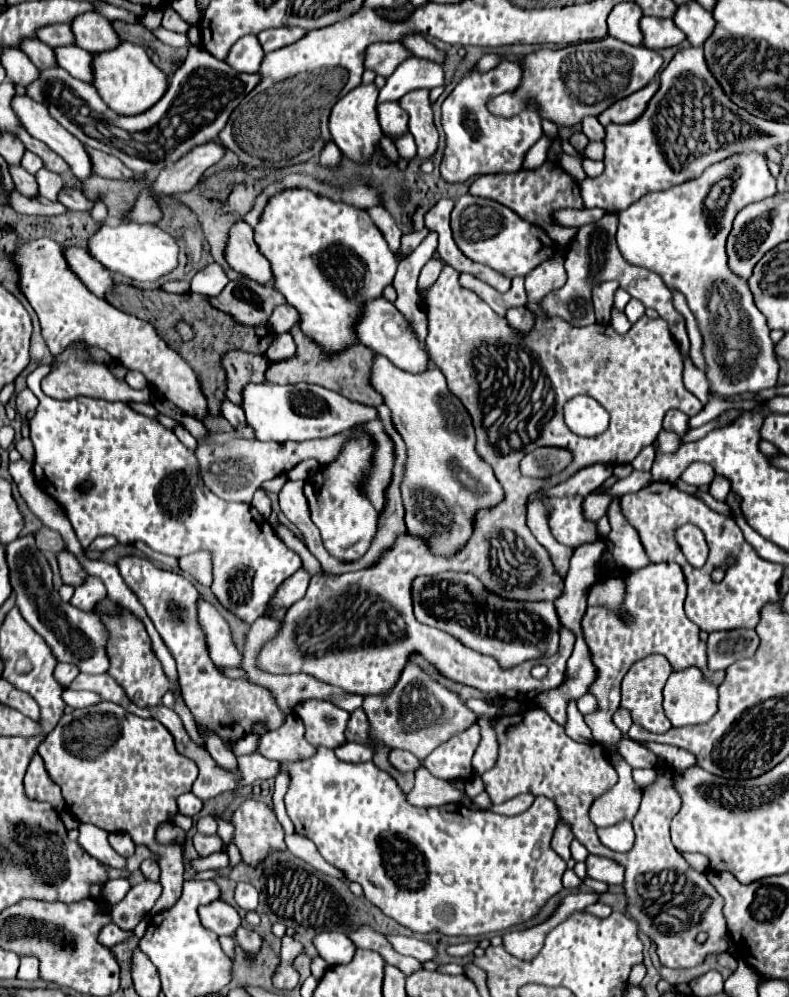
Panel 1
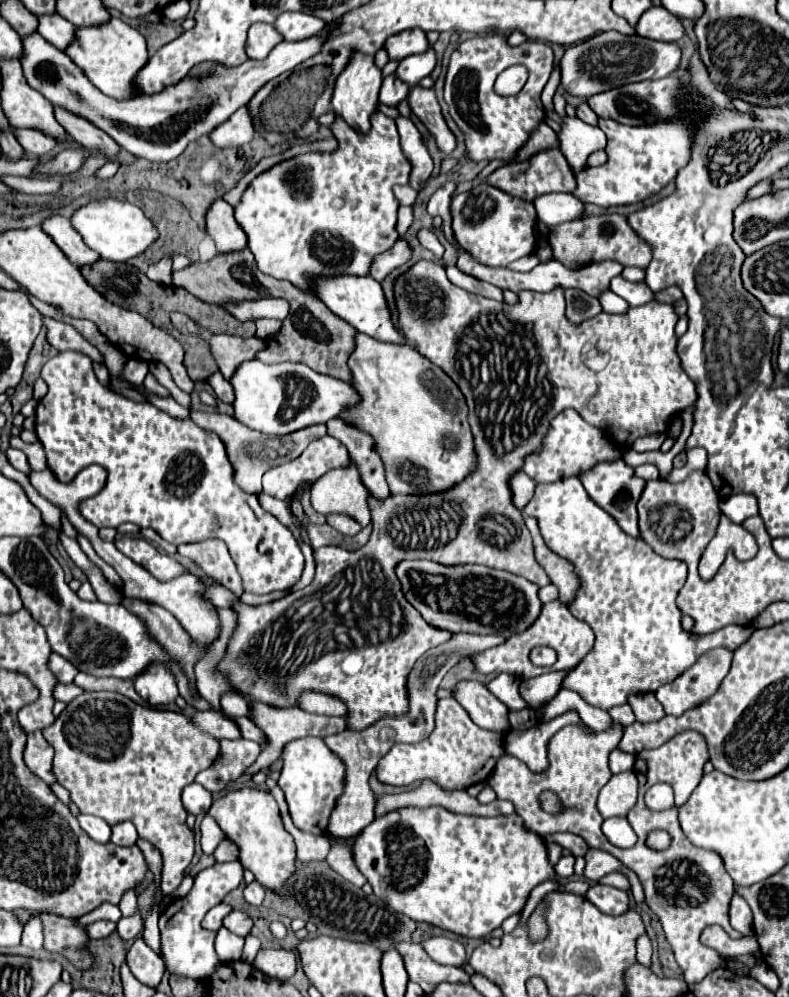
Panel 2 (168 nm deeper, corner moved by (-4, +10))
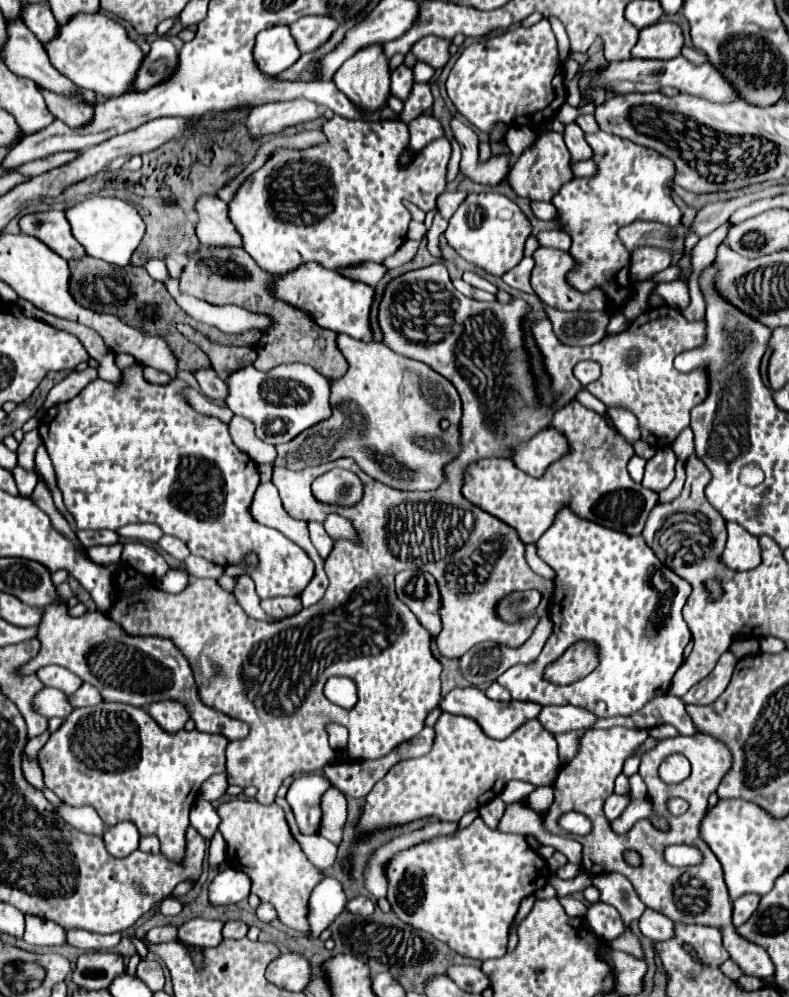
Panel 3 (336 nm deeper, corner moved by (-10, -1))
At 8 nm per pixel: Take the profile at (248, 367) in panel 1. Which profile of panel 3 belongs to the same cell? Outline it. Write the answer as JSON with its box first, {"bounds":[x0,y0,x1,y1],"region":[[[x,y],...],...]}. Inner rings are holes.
{"bounds":[177,324,257,382],"region":[[[179,324],[177,328],[179,328],[179,332],[183,336],[187,336],[193,344],[197,344],[209,356],[213,370],[225,382],[227,382],[227,378],[233,372],[237,372],[237,370],[253,364],[255,358],[257,358],[257,352],[253,348],[237,348],[237,346],[221,346],[221,344],[215,344],[215,342],[207,340],[201,332],[193,330],[187,324]]]}

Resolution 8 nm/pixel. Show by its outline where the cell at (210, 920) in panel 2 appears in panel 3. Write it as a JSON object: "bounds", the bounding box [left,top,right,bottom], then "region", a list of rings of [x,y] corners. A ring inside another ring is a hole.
{"bounds":[179,918,223,946],"region":[[[191,918],[179,928],[179,940],[195,944],[195,946],[219,946],[223,940],[223,922],[221,920],[205,920]]]}

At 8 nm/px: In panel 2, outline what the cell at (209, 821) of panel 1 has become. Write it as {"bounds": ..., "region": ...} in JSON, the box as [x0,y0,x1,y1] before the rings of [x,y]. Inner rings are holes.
{"bounds":[209,787,297,897],"region":[[[243,787],[227,791],[227,795],[213,801],[209,815],[219,823],[225,837],[239,847],[239,861],[255,875],[255,881],[265,889],[285,897],[285,883],[295,873],[297,851],[293,837],[285,831],[277,801],[267,789]]]}

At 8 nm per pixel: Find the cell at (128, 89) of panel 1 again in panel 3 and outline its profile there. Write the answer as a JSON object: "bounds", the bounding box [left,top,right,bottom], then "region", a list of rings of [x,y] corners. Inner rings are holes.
{"bounds":[45,12,145,100],"region":[[[101,12],[81,14],[61,26],[61,36],[57,36],[53,44],[45,44],[45,50],[59,72],[67,74],[79,88],[93,90],[107,100],[125,94],[133,86],[145,58],[139,44],[127,36],[125,28]]]}

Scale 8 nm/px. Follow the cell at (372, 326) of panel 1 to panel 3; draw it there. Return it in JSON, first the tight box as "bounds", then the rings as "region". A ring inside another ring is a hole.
{"bounds":[275,264,375,342],"region":[[[303,264],[301,268],[297,268],[297,272],[291,272],[289,276],[275,280],[275,296],[289,300],[291,304],[303,308],[305,312],[311,312],[313,320],[321,328],[329,328],[337,334],[347,334],[361,342],[373,340],[369,314],[371,314],[375,290],[363,282],[345,278],[339,272],[321,268],[319,264]]]}

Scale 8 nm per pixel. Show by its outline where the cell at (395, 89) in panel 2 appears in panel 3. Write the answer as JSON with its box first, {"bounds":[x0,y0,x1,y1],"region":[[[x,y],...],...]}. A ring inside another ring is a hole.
{"bounds":[391,64,413,102],"region":[[[401,64],[393,74],[391,74],[391,96],[399,98],[401,102],[409,98],[413,86],[413,70]]]}

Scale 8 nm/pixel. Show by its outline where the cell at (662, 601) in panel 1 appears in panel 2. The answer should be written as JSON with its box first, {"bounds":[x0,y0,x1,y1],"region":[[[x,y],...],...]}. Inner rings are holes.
{"bounds":[523,477,755,711],"region":[[[577,477],[537,485],[535,495],[523,509],[523,513],[537,519],[539,531],[547,547],[559,557],[571,561],[575,565],[575,573],[579,573],[579,589],[575,591],[575,597],[567,605],[567,609],[573,617],[589,623],[589,627],[595,631],[595,647],[573,671],[567,673],[561,687],[577,691],[593,707],[609,711],[615,705],[627,703],[627,697],[633,693],[653,693],[657,691],[657,687],[677,679],[705,651],[715,647],[735,651],[755,631],[755,625],[727,625],[711,635],[691,635],[689,631],[683,631],[683,613],[675,605],[675,599],[687,579],[687,565],[677,559],[663,559],[653,549],[649,549],[649,545],[641,539],[627,535],[607,511],[603,511],[599,505],[591,501],[591,497],[587,495],[585,487]]]}

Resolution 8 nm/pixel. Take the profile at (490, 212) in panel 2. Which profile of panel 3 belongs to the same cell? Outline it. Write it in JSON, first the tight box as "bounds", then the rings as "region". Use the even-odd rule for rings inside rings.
{"bounds":[445,192,531,276],"region":[[[479,192],[469,194],[457,212],[449,220],[445,238],[449,246],[467,262],[483,268],[493,276],[503,276],[515,268],[523,258],[525,240],[531,234],[531,222],[519,210],[519,206],[503,194],[497,192]]]}

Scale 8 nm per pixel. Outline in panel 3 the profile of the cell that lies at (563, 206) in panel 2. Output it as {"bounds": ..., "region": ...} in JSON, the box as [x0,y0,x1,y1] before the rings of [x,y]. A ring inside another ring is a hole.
{"bounds":[531,202,559,220],"region":[[[531,202],[531,208],[539,220],[555,220],[559,216],[557,208],[553,208],[551,202]]]}

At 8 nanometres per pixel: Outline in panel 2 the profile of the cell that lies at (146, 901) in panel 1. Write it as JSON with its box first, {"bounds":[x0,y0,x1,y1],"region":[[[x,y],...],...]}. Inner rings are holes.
{"bounds":[117,913,141,941],"region":[[[135,913],[133,917],[121,917],[121,921],[117,923],[117,933],[123,941],[133,939],[139,931],[141,931],[141,915],[139,913]]]}

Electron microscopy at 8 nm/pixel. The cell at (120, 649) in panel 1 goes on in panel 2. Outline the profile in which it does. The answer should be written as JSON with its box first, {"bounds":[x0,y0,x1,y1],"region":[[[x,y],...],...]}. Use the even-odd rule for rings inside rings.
{"bounds":[135,665,177,707],"region":[[[151,665],[145,673],[141,673],[135,679],[135,691],[141,695],[141,699],[153,707],[157,705],[169,705],[177,699],[177,685],[175,677],[165,665]]]}

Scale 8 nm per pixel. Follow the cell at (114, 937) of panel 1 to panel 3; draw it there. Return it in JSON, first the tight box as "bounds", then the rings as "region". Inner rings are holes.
{"bounds":[67,930,121,950],"region":[[[67,930],[67,942],[81,950],[111,950],[119,944],[121,934],[95,934],[87,930]]]}

